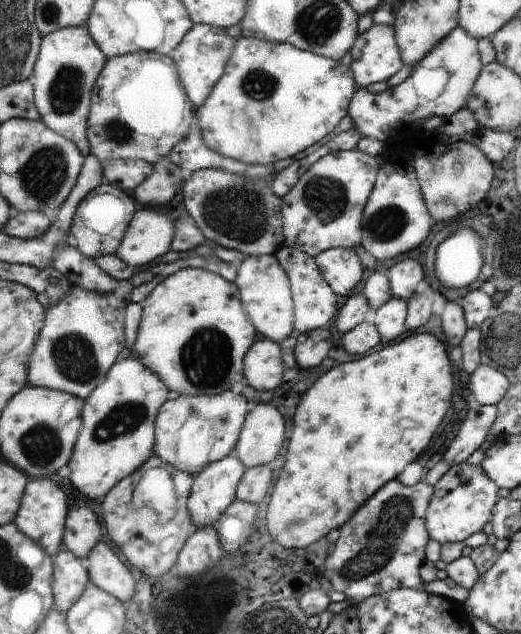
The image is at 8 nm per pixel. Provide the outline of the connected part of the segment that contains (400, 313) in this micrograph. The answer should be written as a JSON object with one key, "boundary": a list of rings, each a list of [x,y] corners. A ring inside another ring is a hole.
{"boundary":[[[393,298],[377,310],[375,324],[379,326],[379,332],[385,338],[385,342],[391,342],[409,334],[407,318],[409,318],[409,300]]]}

